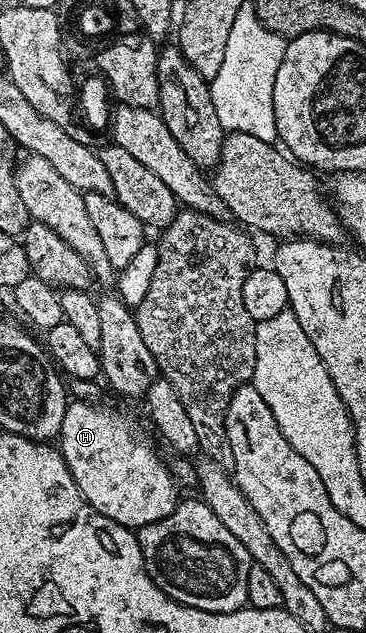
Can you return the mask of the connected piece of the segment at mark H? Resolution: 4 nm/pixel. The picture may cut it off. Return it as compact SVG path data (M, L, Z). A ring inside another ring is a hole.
M92 400L69 401L58 435L60 455L66 460L70 476L74 476L74 484L78 484L82 496L95 510L102 512L102 516L129 528L154 524L154 520L170 516L178 501L178 483L168 471L167 461L163 457L160 459L142 439L136 438L122 415L96 405L100 404Z

